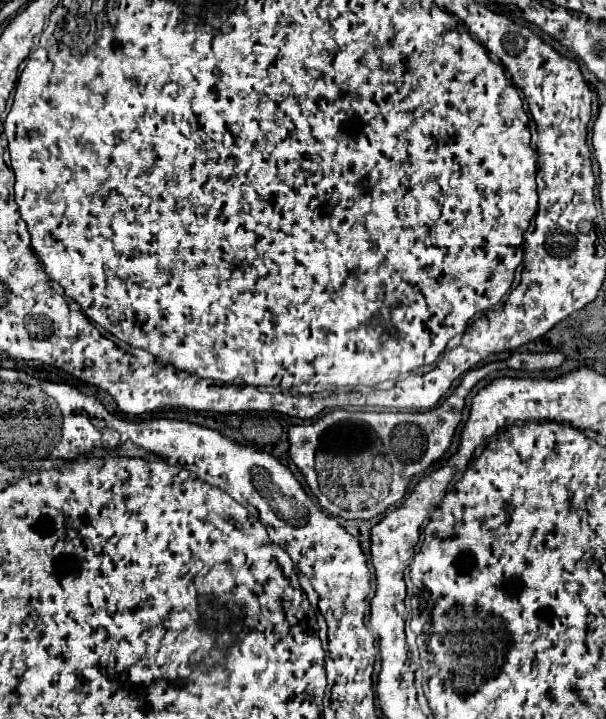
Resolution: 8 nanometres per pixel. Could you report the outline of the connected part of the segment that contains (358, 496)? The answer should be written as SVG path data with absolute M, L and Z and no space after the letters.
M514 352L506 360L466 372L458 388L440 406L426 412L364 412L336 408L314 422L298 424L288 430L290 458L304 474L312 494L326 512L350 520L368 520L396 504L406 494L412 476L442 458L462 420L464 400L476 382L502 368L534 372L556 368L562 362L562 352Z

